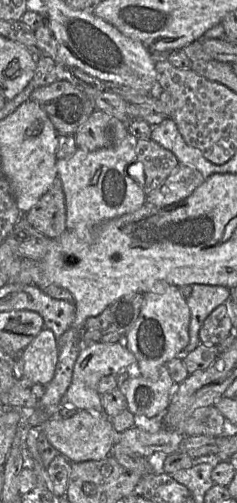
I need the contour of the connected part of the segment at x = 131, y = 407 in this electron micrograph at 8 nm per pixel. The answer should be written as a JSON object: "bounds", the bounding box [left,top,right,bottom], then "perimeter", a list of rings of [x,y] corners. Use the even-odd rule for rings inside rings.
{"bounds":[125,365,176,416],"perimeter":[[[166,365],[160,367],[157,380],[132,377],[125,394],[127,408],[133,415],[157,416],[168,409],[176,386]]]}

